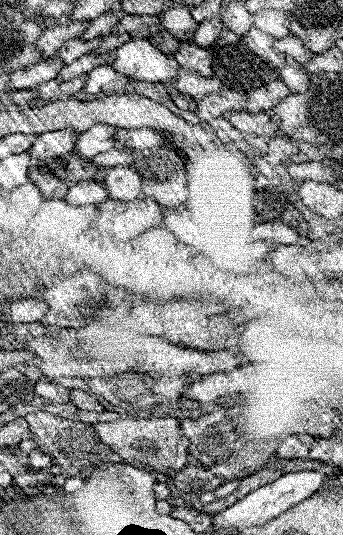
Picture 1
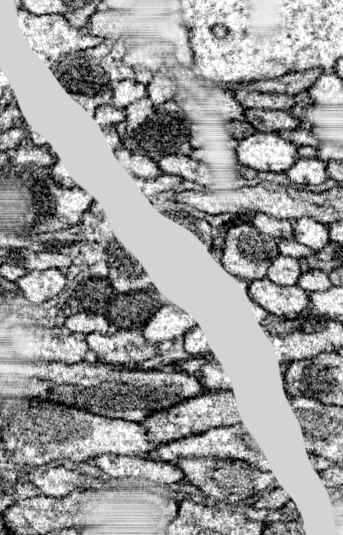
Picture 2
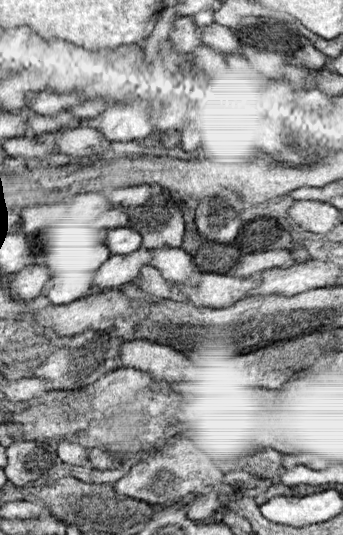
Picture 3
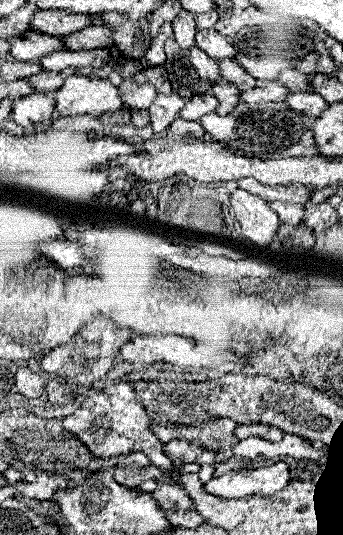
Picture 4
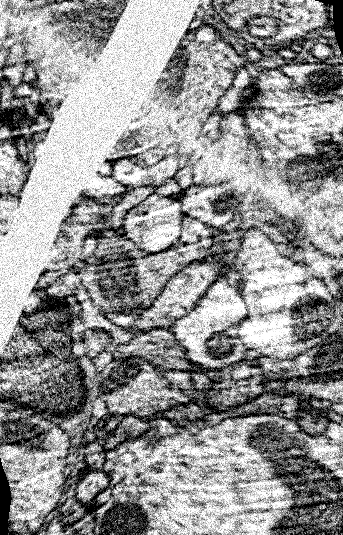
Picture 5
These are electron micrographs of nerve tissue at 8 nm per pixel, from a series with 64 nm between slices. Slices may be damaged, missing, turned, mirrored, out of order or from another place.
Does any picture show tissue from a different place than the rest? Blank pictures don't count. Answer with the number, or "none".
5

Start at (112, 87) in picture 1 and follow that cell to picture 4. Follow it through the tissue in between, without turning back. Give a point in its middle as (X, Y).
(34, 112)

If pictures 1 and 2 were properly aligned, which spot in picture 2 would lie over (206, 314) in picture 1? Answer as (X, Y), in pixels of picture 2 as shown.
(169, 410)

